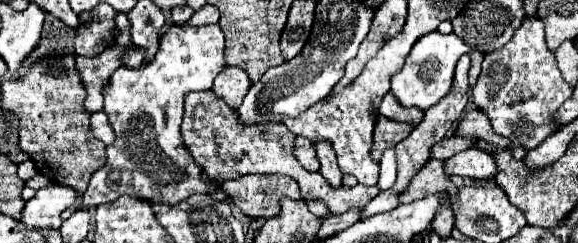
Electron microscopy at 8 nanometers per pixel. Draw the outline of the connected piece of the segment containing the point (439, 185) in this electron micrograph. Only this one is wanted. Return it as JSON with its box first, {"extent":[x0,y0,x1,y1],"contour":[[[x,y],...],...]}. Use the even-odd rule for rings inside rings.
{"extent":[399,159,458,203],"contour":[[[431,159],[431,161],[413,177],[409,189],[407,189],[405,193],[401,193],[399,201],[401,201],[401,203],[411,203],[411,201],[415,201],[415,199],[427,197],[427,195],[431,195],[431,193],[441,193],[441,191],[447,191],[452,198],[456,198],[458,189],[449,181],[449,177],[445,175],[445,171],[441,169],[441,161]]]}

